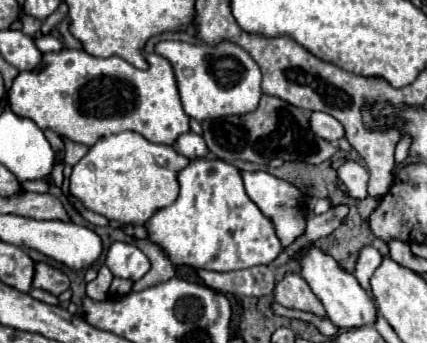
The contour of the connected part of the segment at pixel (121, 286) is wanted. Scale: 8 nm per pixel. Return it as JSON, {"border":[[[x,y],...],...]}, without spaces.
{"border":[[[114,277],[109,293],[112,296],[122,297],[126,294],[128,294],[132,290],[133,282],[126,279],[120,279],[117,277]]]}

